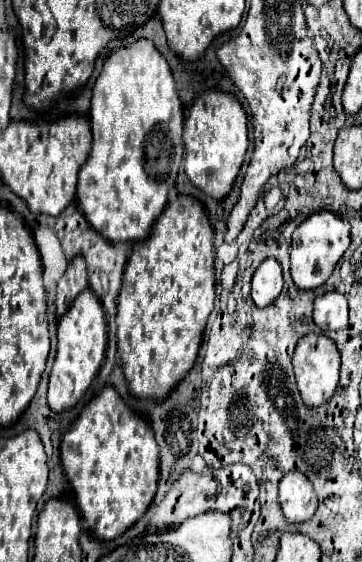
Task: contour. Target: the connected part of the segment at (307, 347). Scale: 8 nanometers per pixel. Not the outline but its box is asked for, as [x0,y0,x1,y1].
[293,334,341,404]

